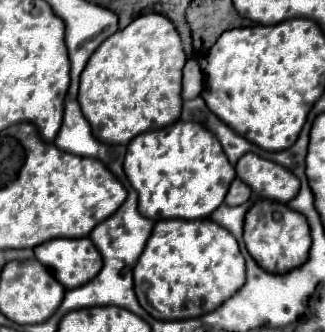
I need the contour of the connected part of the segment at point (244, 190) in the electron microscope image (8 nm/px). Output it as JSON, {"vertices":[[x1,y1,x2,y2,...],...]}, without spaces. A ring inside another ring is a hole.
{"vertices":[[236,177,232,181,232,185,230,185,230,189,228,189,228,195,226,195,226,201,224,203,226,205,242,205,242,203,250,201,250,197,252,197,250,187]]}

